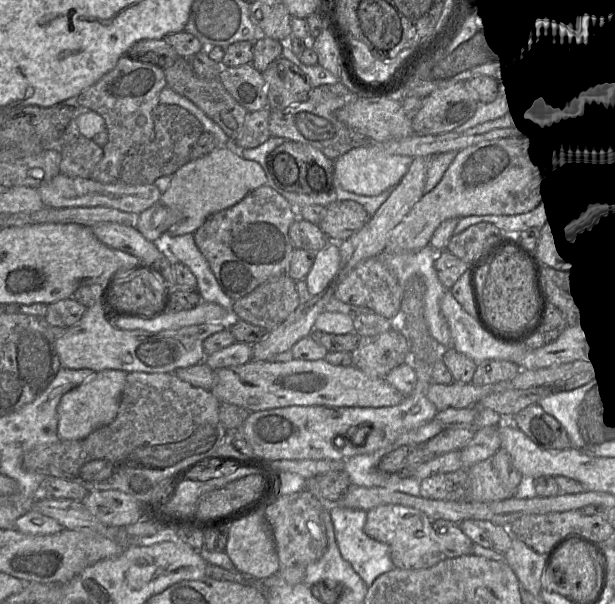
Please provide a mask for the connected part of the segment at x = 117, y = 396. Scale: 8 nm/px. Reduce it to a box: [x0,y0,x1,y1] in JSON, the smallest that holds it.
[58,370,127,440]

